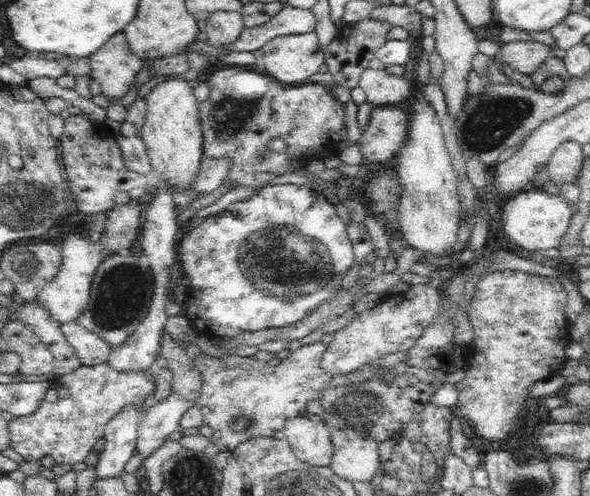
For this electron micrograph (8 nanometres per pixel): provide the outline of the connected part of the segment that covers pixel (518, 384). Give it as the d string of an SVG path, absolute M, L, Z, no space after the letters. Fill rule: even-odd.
M497 271L485 275L477 285L468 309L473 325L472 346L464 349L464 366L467 376L457 383L458 398L452 413L460 419L475 423L479 436L490 441L490 446L504 448L505 440L521 427L521 411L529 398L529 388L537 381L547 380L560 374L570 357L566 353L571 343L571 324L566 319L567 291L555 278L533 275L521 271Z

